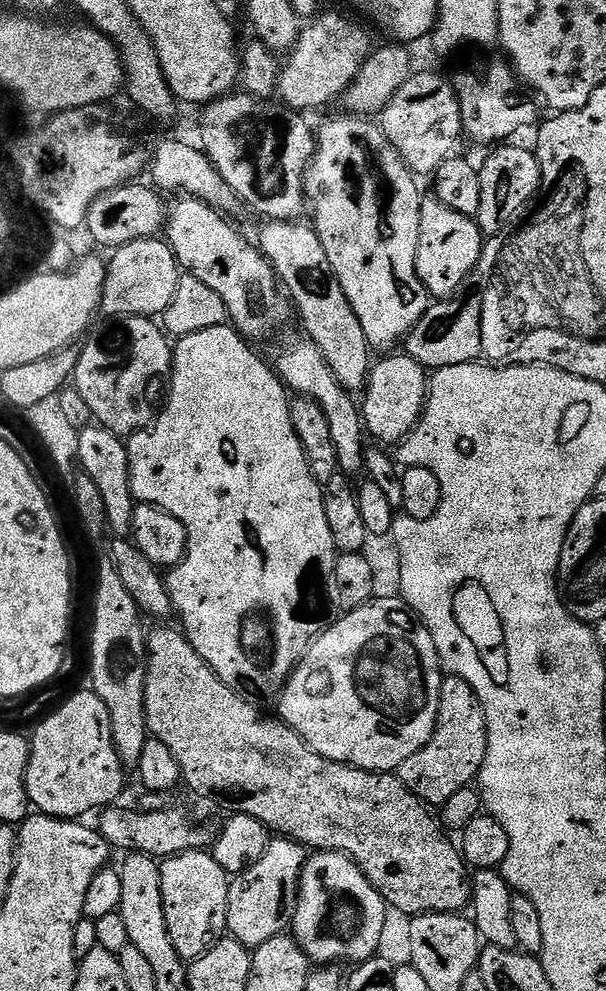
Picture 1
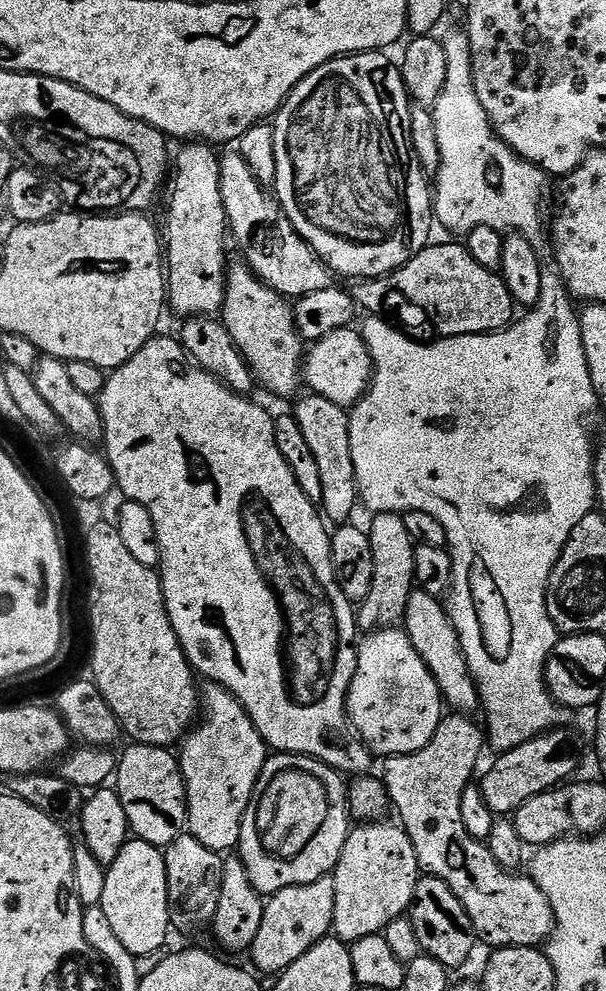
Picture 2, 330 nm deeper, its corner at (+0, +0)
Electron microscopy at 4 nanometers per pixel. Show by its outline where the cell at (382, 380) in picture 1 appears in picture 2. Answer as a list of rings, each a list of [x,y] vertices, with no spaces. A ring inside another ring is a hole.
[[[355,327],[336,328],[334,334],[326,334],[326,338],[315,341],[307,349],[302,365],[302,380],[308,384],[315,395],[330,398],[345,410],[351,409],[359,402],[372,384],[372,355],[366,346],[363,335],[355,332]]]

